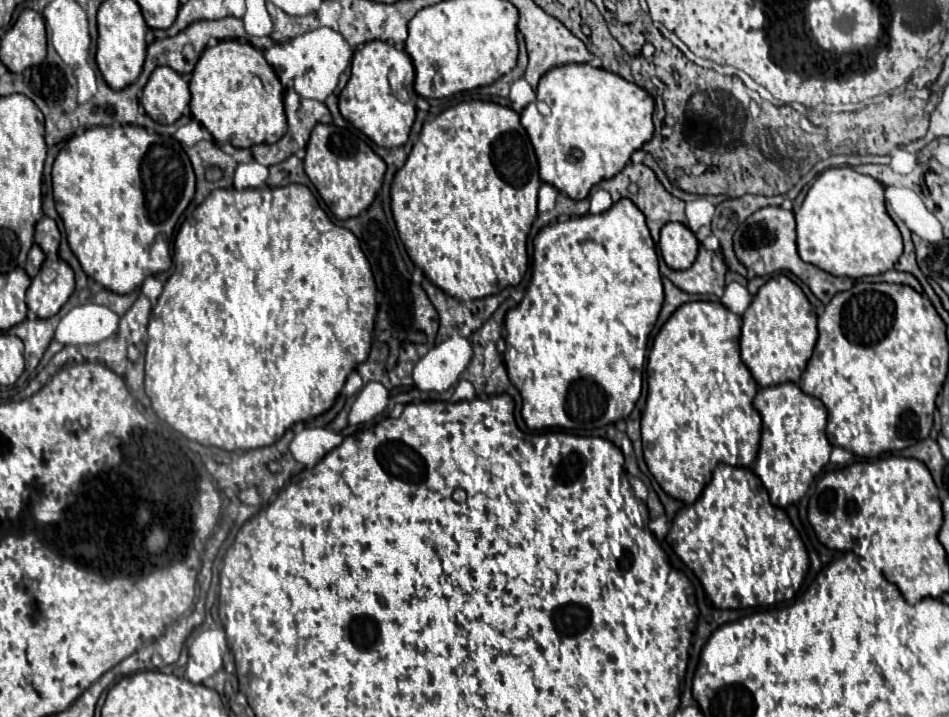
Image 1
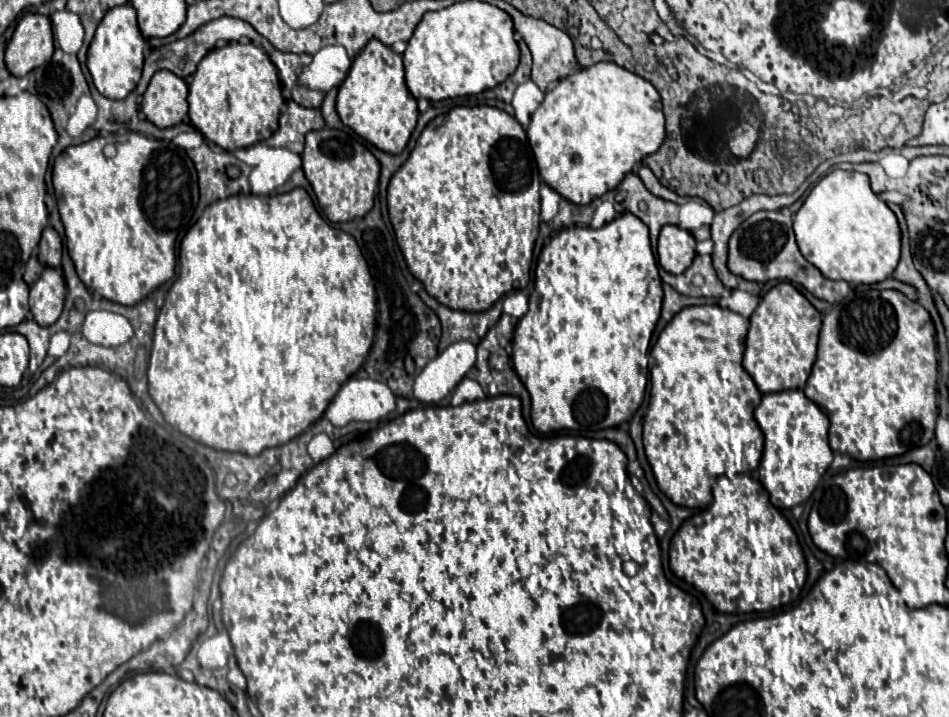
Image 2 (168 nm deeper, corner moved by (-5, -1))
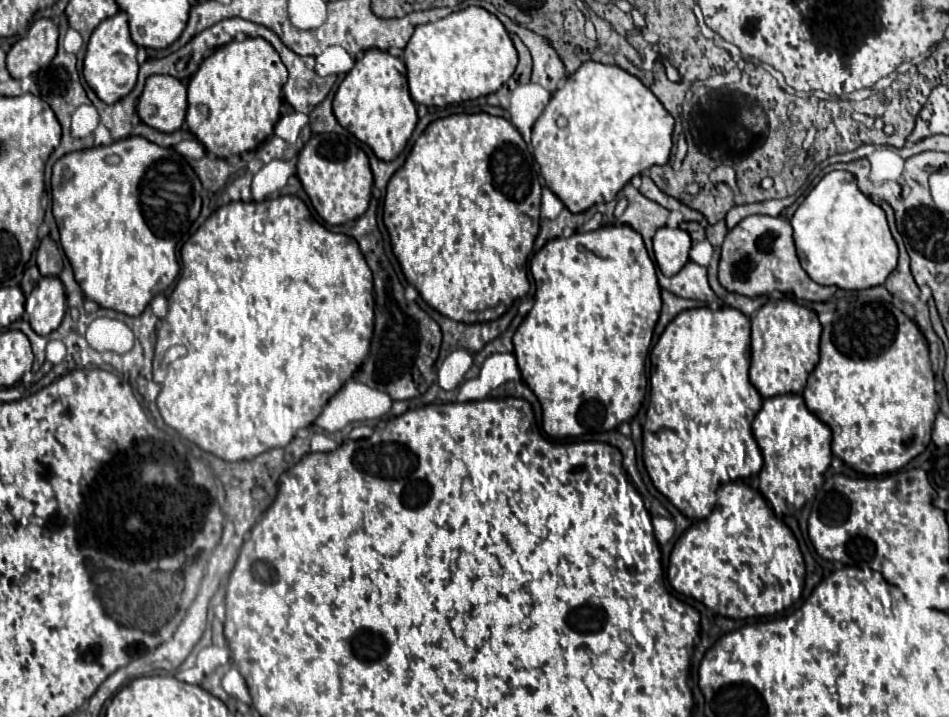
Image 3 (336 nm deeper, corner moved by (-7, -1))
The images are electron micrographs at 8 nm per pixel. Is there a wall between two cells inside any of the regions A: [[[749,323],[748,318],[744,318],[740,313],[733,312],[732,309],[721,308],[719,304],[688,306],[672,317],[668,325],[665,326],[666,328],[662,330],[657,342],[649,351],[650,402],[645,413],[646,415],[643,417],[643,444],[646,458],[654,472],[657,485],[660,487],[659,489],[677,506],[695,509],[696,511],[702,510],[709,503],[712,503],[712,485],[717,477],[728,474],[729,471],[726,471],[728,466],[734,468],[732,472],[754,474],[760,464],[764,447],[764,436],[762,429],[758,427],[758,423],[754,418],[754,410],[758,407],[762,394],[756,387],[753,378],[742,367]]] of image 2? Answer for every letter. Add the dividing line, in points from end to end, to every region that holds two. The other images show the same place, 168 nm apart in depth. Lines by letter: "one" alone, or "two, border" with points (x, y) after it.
A: one

